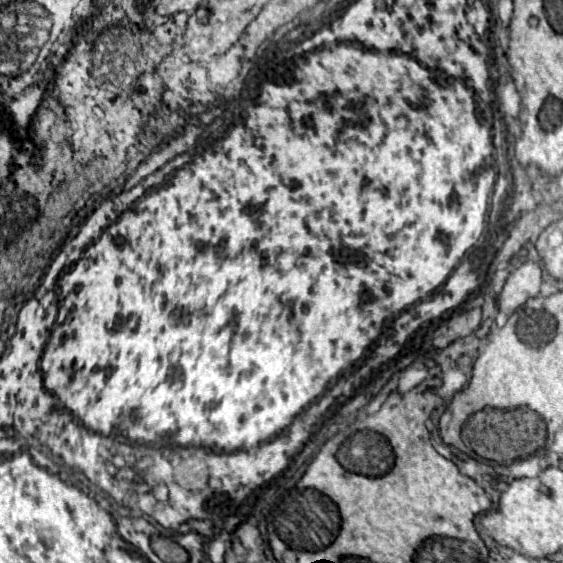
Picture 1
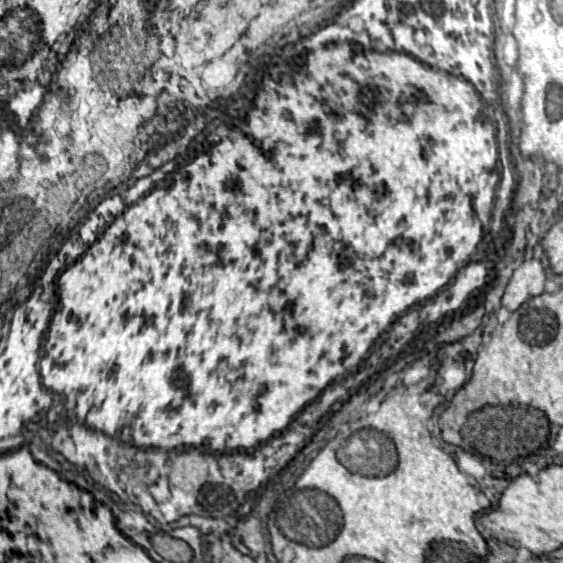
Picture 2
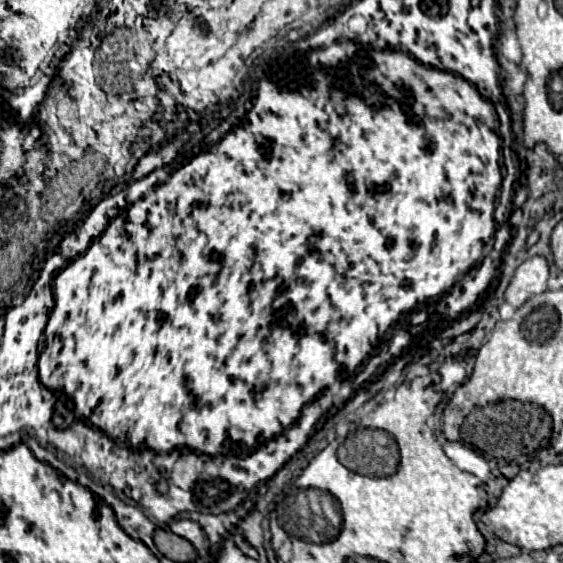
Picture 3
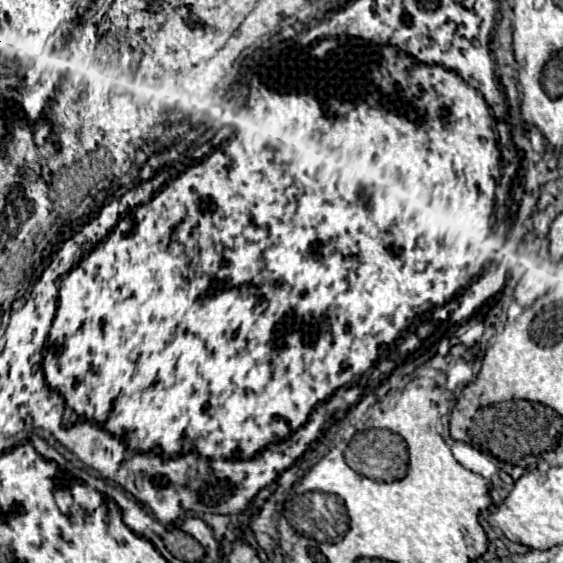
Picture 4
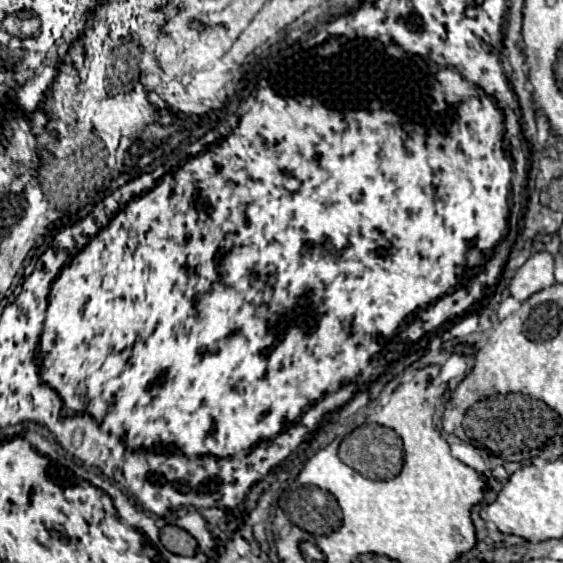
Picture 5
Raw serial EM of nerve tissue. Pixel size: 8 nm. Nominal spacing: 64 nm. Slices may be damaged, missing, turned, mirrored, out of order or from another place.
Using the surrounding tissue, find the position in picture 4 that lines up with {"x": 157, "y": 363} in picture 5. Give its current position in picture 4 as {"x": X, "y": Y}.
{"x": 164, "y": 366}

